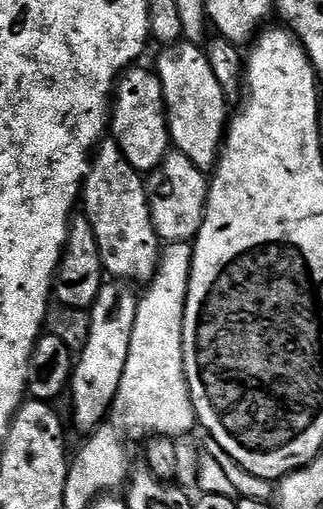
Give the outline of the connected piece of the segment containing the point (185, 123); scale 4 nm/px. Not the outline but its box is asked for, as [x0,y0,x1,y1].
[155,43,231,171]

